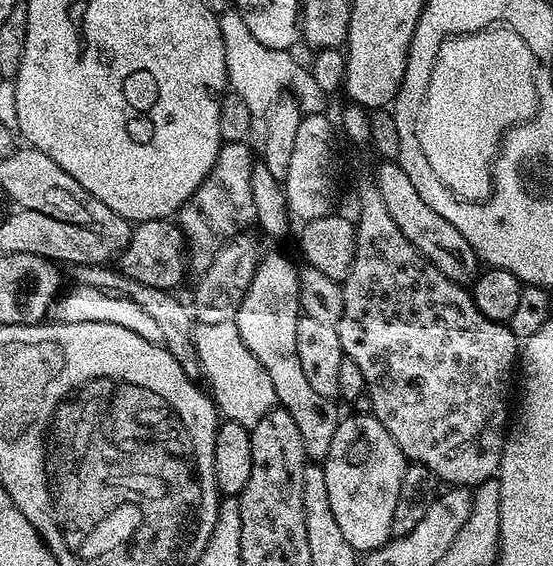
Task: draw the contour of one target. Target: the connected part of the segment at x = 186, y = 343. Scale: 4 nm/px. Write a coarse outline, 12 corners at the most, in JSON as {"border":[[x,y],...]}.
{"border":[[108,264],[74,265],[76,284],[139,303],[165,350],[194,379],[195,314],[176,292],[147,287]]}

